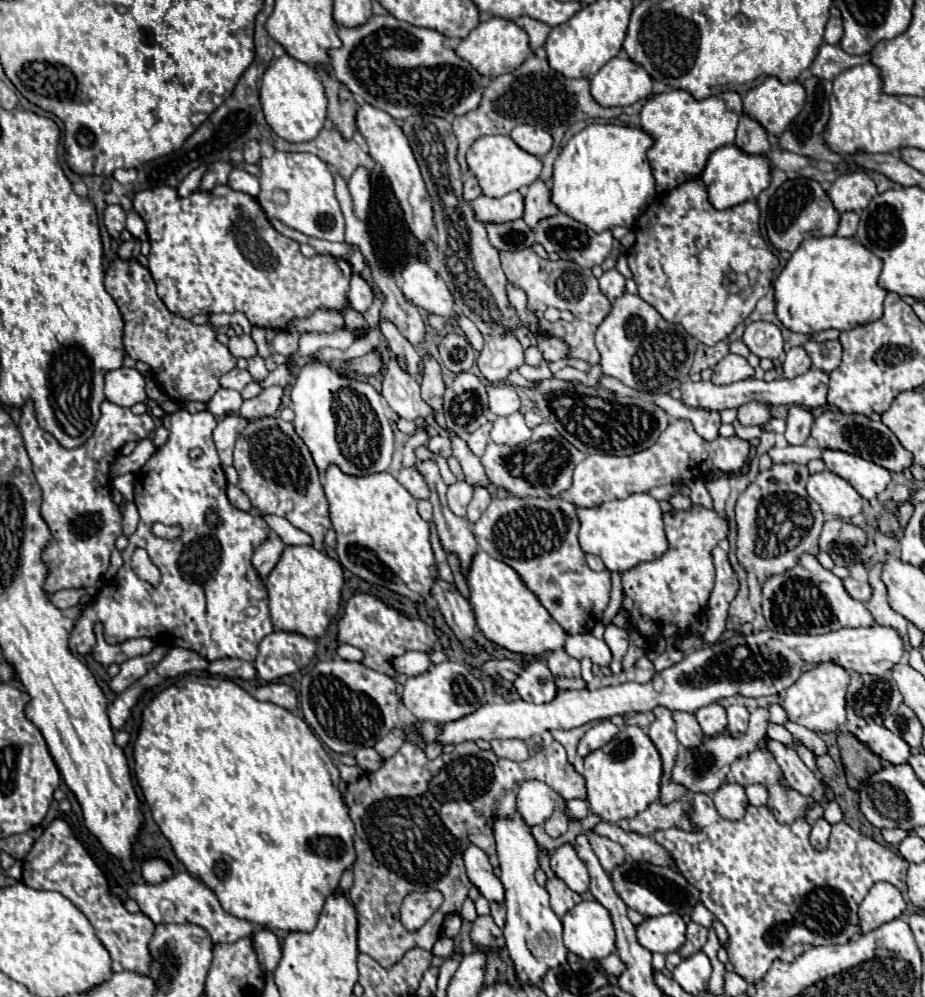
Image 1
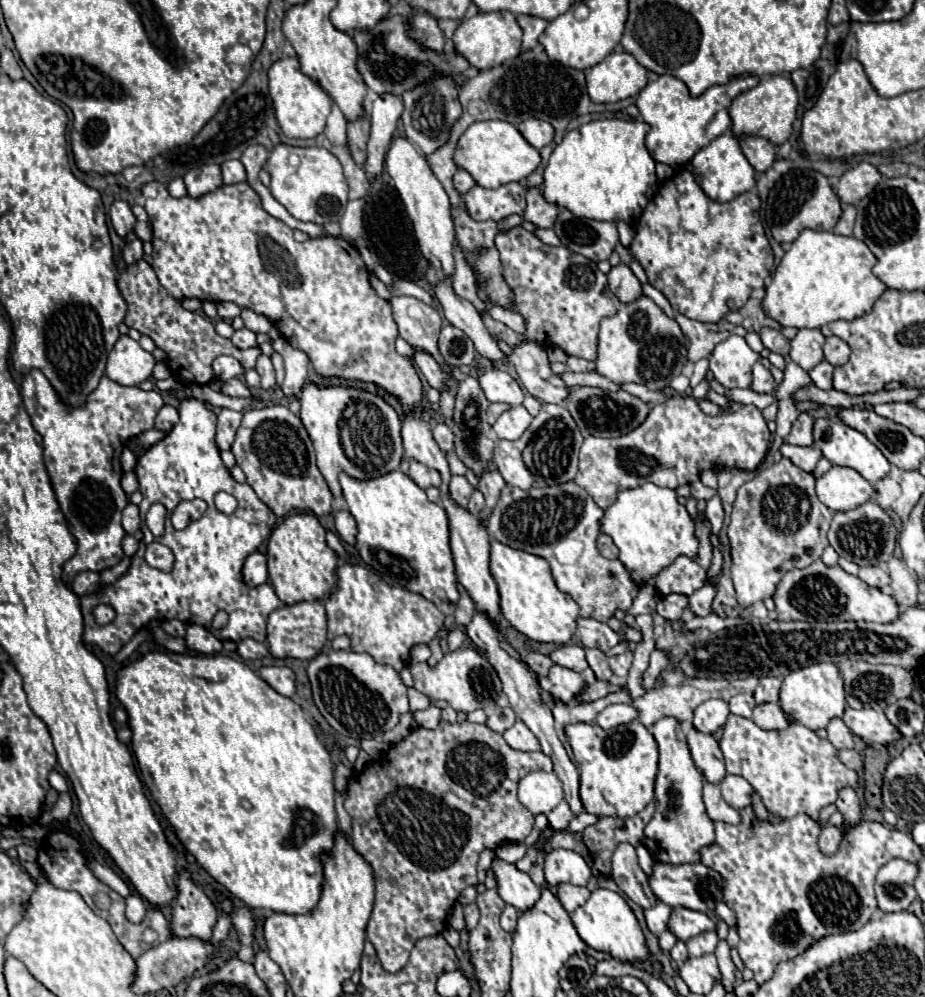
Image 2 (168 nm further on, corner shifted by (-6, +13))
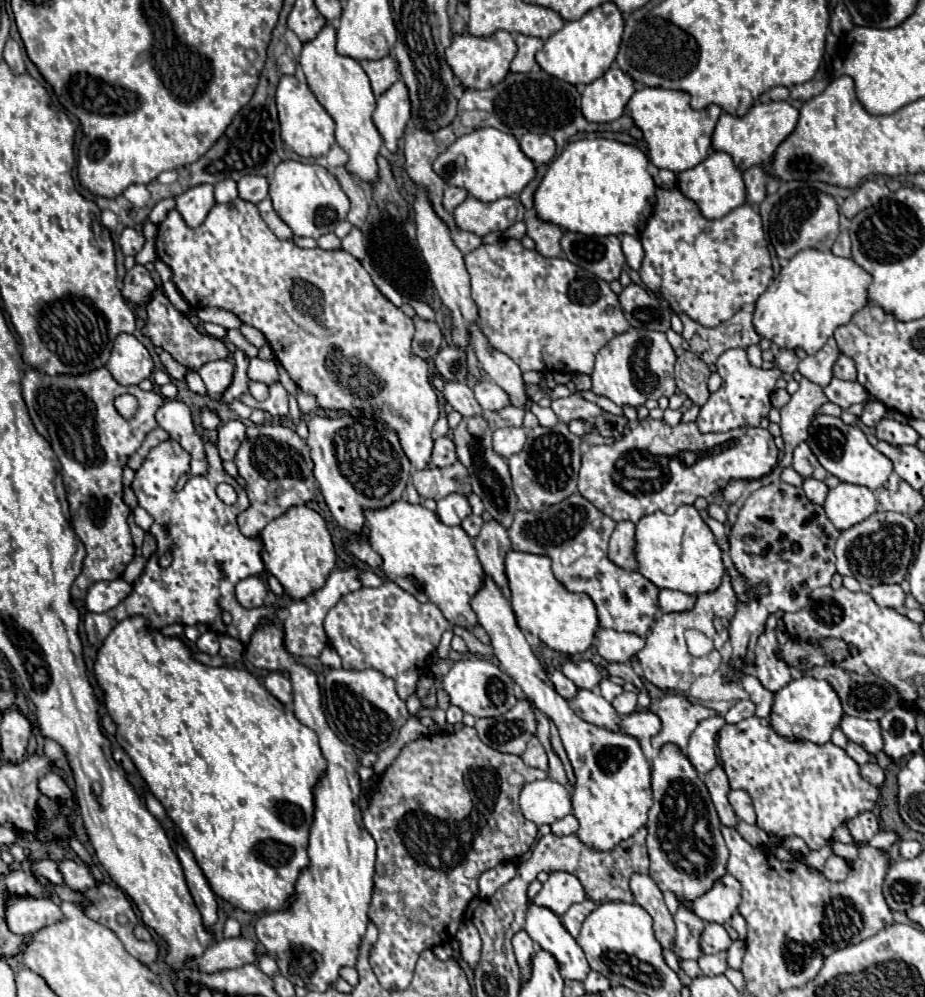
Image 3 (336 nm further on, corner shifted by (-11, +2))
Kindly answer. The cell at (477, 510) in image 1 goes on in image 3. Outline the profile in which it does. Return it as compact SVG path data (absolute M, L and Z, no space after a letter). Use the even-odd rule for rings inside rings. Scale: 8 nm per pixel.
M469 515L469 517L465 517L465 519L461 521L461 527L465 529L465 533L467 533L469 537L477 537L479 531L481 531L481 525L483 525L483 519L477 517L477 515Z

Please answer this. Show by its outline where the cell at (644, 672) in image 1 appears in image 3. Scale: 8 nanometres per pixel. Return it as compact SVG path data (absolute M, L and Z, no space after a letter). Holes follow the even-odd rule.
M665 745L657 759L651 763L651 789L653 807L649 809L647 821L647 851L651 859L649 875L661 891L671 891L679 899L679 909L673 915L677 925L675 951L679 959L699 959L701 953L701 933L705 923L693 913L685 903L695 901L705 895L717 879L727 873L729 851L721 837L721 821L713 803L709 801L709 791L697 775L695 767L675 745Z

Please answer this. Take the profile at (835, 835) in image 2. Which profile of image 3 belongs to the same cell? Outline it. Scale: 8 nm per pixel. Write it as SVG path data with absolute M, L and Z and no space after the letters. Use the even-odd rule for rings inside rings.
M831 855L829 859L827 859L827 863L825 863L825 869L823 869L823 875L829 879L829 881L843 881L845 877L847 877L847 873L849 873L849 865L847 865L847 861L843 861L841 857L835 857L835 855Z

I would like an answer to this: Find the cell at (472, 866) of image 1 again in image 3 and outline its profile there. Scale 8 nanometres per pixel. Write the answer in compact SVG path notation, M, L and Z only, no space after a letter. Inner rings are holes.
M529 903L525 931L541 949L555 957L563 979L585 981L587 973L591 971L585 953L553 911Z

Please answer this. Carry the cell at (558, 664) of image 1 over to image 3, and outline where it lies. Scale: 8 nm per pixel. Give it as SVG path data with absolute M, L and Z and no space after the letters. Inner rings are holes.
M567 661L563 665L563 675L569 677L579 689L593 689L603 681L603 675L591 661Z

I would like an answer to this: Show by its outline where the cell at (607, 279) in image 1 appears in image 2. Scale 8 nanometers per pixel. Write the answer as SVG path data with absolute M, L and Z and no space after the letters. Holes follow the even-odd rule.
M618 264L608 272L608 290L622 302L634 302L642 294L640 280L626 264Z

